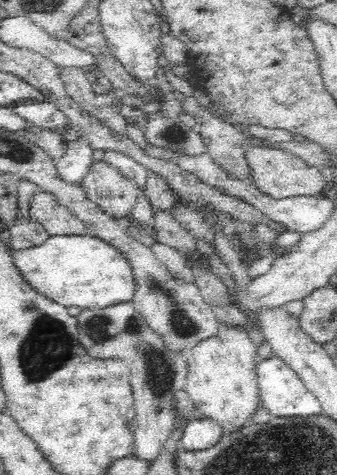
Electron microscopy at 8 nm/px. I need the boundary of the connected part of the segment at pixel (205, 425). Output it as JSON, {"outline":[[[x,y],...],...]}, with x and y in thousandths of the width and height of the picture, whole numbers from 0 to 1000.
{"outline":[[[582,880],[555,888],[534,920],[534,943],[585,952],[623,945],[653,928],[662,914],[662,901],[644,886]]]}

